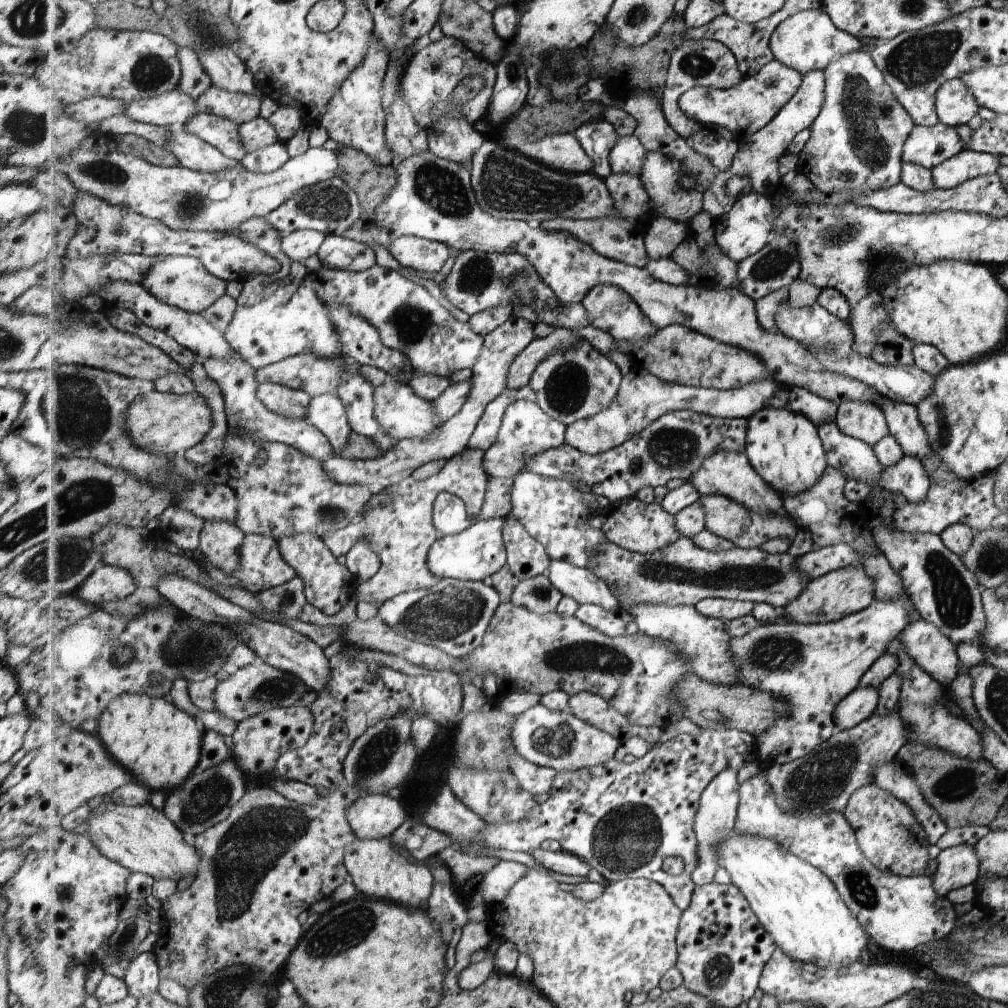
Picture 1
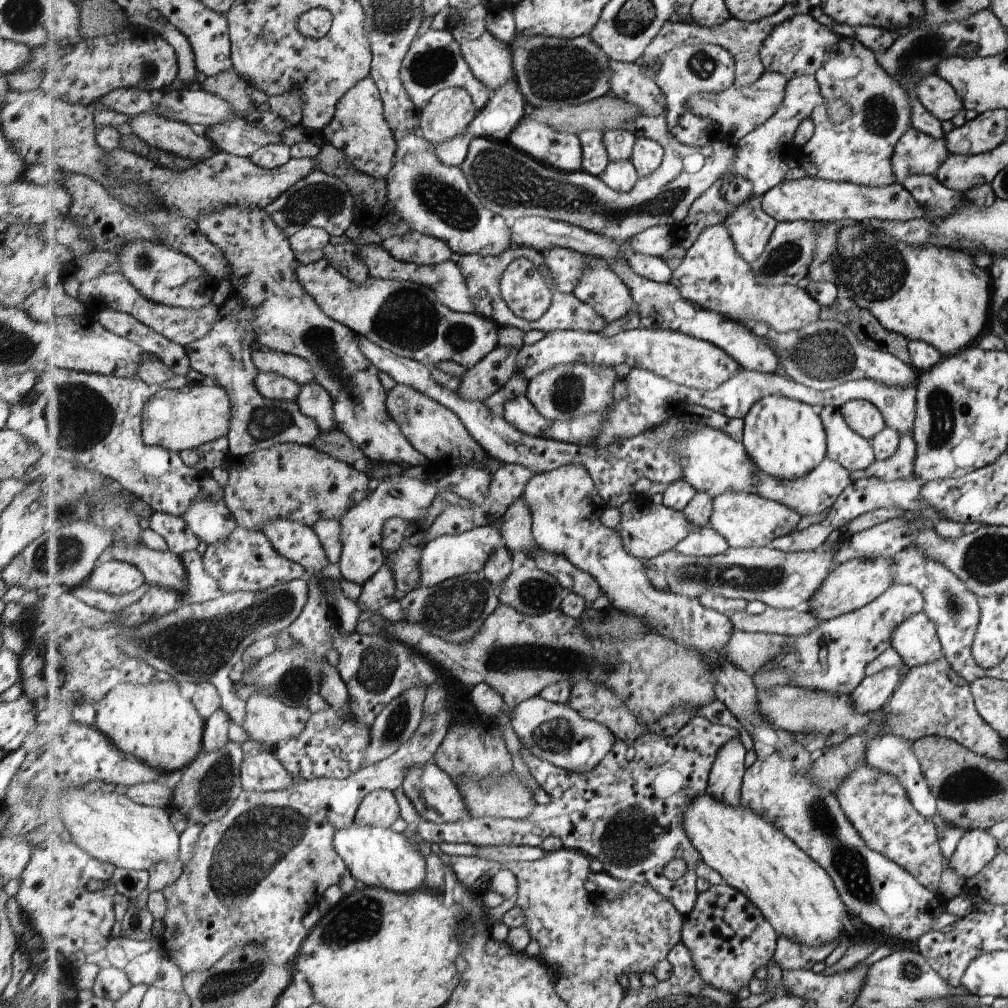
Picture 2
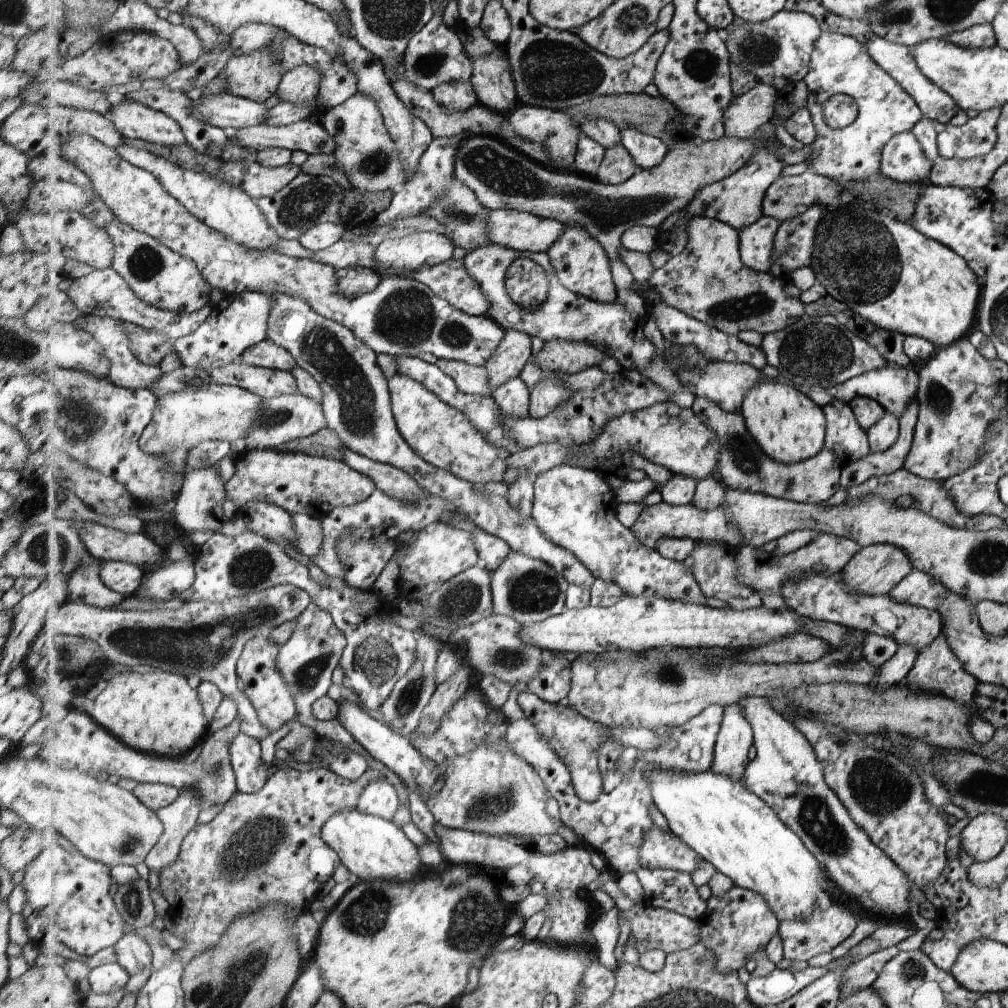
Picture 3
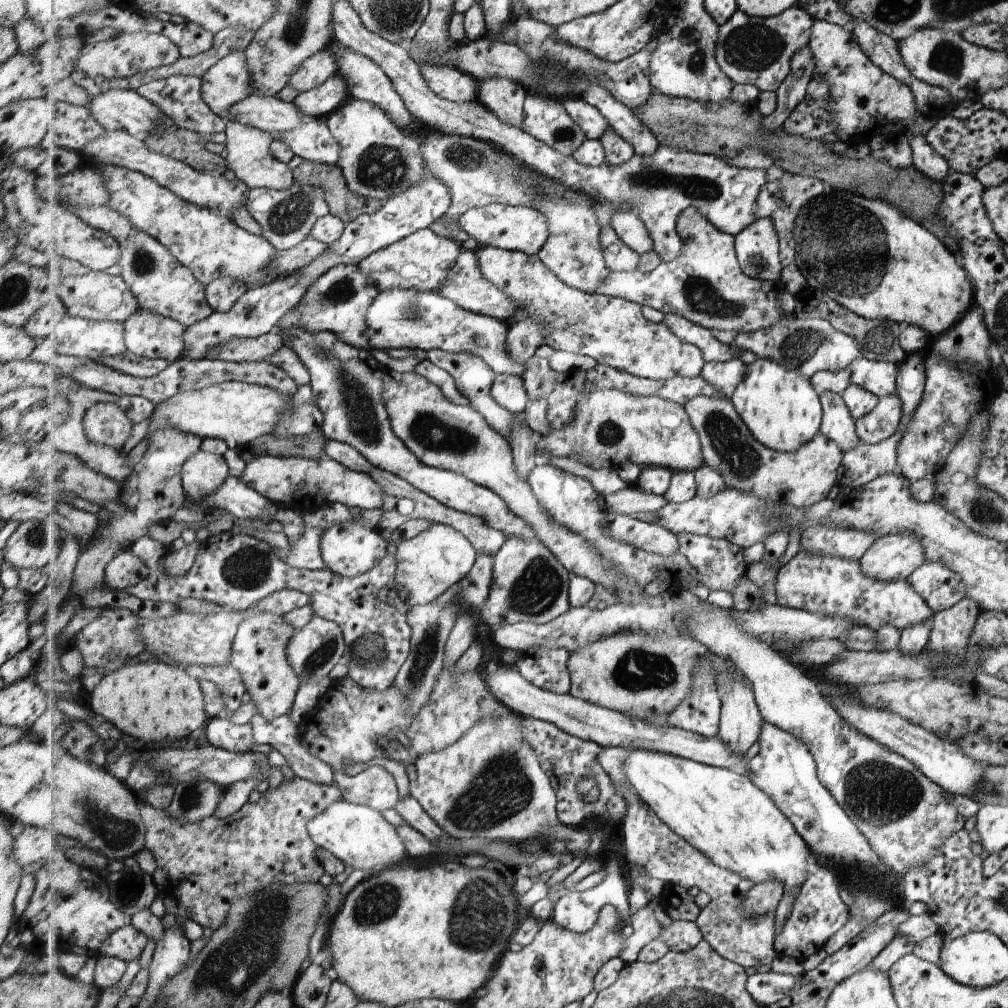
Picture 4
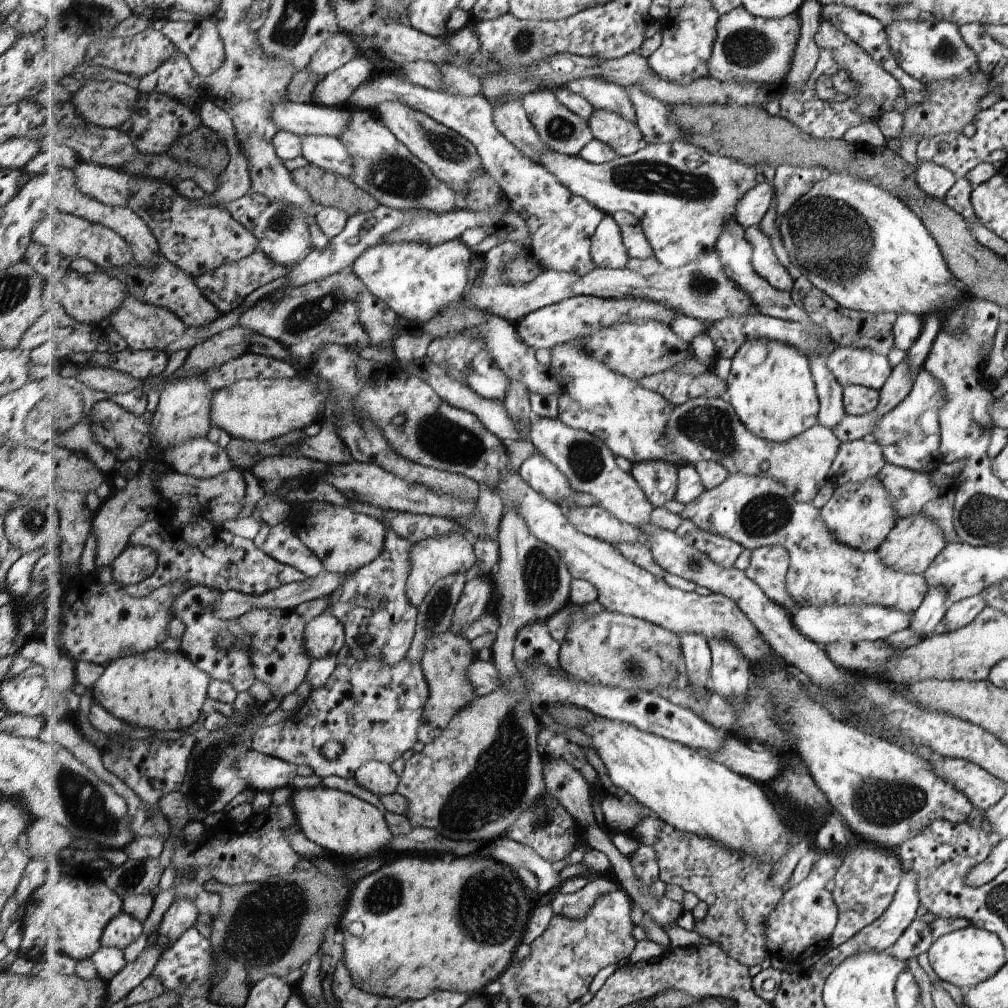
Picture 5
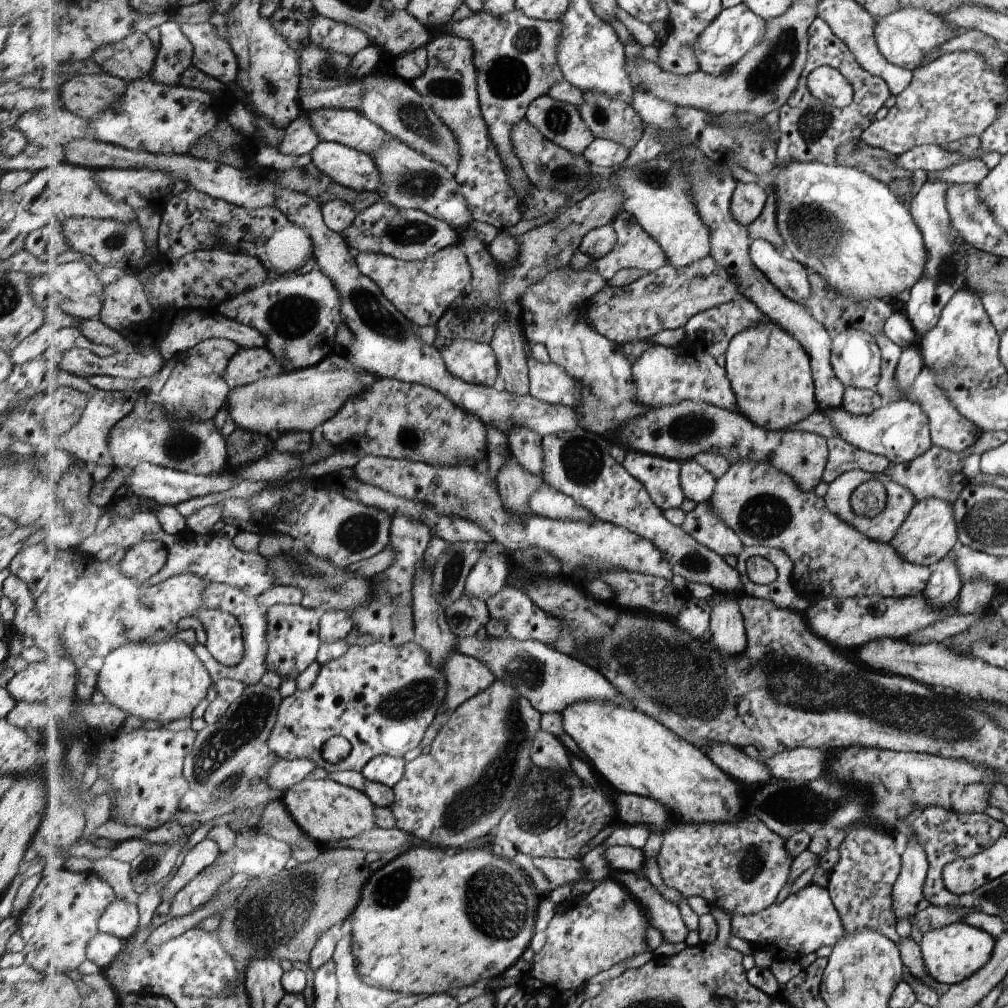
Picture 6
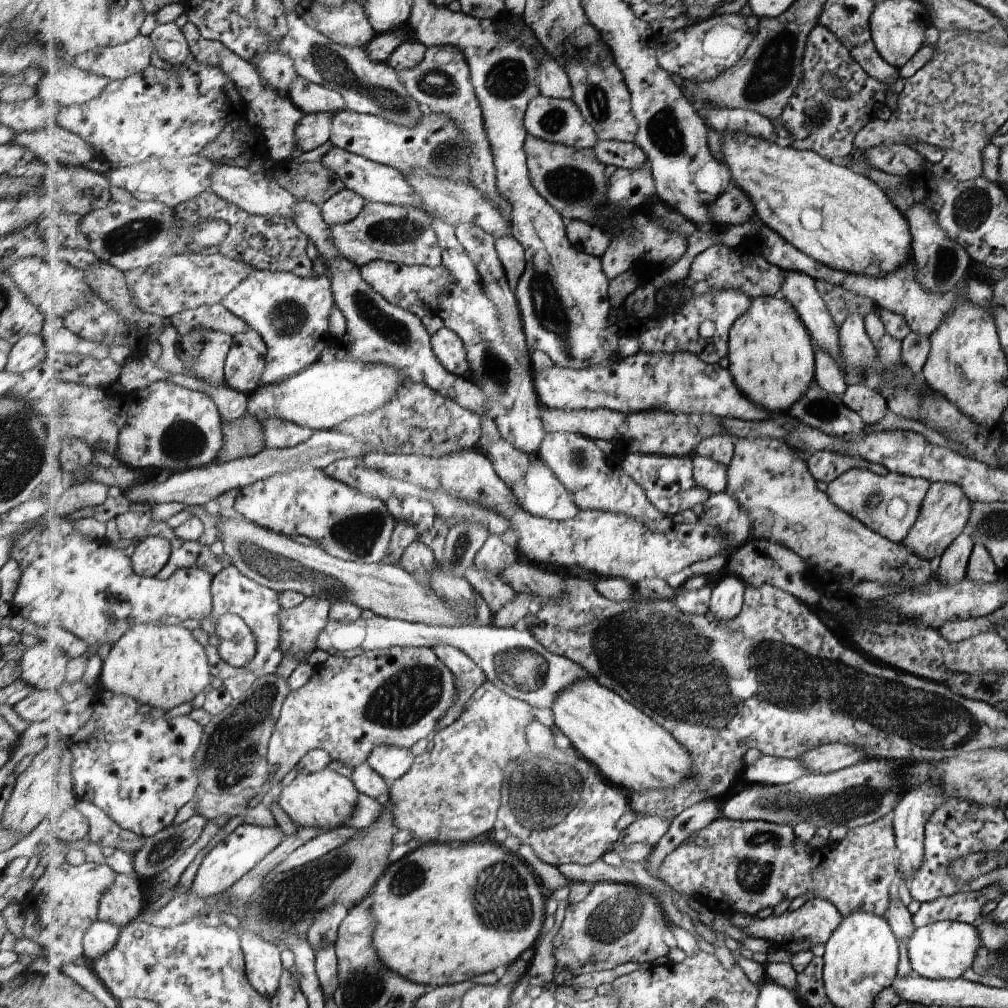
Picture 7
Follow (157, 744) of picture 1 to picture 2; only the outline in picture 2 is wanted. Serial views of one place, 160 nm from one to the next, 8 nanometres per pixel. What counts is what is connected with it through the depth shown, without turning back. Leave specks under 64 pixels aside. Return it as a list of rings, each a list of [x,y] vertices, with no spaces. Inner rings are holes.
[[[151,680],[148,684],[121,683],[94,707],[93,716],[89,716],[89,719],[96,728],[106,733],[122,752],[137,756],[139,760],[147,762],[153,768],[161,768],[166,771],[166,774],[189,767],[203,749],[206,720],[201,717],[192,700],[187,700],[183,696],[181,686],[175,682]]]

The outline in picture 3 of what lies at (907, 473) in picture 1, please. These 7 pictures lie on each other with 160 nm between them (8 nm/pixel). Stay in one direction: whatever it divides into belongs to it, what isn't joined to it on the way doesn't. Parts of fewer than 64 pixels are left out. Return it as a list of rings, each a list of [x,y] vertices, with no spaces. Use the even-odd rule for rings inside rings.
[[[917,399],[911,400],[907,408],[901,412],[898,420],[898,434],[889,450],[871,452],[869,456],[845,464],[842,471],[842,487],[846,490],[865,484],[875,476],[886,476],[901,469],[906,461],[907,452],[913,443],[914,427],[918,421],[919,404]]]

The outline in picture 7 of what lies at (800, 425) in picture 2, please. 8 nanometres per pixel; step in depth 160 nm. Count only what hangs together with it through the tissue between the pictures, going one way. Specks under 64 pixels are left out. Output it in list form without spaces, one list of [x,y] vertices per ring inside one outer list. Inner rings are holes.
[[[780,294],[752,300],[751,308],[733,324],[728,336],[728,369],[752,402],[770,412],[789,412],[816,380],[813,336],[789,300]]]

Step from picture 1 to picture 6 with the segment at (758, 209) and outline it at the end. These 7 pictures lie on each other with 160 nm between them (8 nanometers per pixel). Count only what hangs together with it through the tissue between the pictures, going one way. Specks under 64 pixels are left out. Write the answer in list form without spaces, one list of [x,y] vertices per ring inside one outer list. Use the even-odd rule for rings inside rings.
[[[754,240],[750,256],[759,268],[791,300],[805,305],[813,292],[808,271],[803,264],[794,261],[787,254],[781,254],[769,240]]]

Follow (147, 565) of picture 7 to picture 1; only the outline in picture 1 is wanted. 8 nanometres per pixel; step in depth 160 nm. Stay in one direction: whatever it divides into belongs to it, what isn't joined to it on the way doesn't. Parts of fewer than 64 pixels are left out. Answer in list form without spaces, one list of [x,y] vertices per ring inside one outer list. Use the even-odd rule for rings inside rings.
[[[102,565],[87,577],[77,590],[79,598],[99,608],[104,603],[126,599],[138,589],[132,574],[125,568]]]

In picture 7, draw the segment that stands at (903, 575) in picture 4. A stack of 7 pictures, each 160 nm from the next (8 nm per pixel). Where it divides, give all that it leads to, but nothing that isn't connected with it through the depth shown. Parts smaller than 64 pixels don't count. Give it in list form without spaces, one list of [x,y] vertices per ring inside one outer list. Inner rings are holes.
[[[945,482],[930,483],[930,488],[923,499],[922,508],[914,526],[906,534],[906,538],[900,540],[912,555],[930,561],[939,558],[946,548],[962,534],[970,519],[971,502],[961,492],[959,486]]]

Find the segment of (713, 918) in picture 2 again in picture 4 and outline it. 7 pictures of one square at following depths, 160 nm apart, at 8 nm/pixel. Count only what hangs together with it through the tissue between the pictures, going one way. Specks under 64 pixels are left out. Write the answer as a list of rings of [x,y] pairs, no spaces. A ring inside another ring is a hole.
[[[765,881],[751,888],[746,899],[742,900],[740,910],[747,917],[767,915],[777,910],[785,892],[784,884],[779,881]]]

